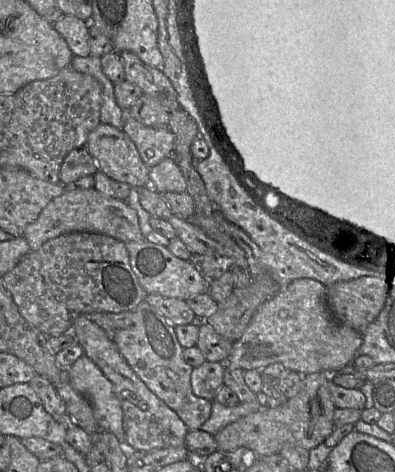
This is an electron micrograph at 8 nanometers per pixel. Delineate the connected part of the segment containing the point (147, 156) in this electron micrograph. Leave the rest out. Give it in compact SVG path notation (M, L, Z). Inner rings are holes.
M126 115L122 130L135 143L143 162L151 168L167 157L173 158L174 135L168 126L145 126Z

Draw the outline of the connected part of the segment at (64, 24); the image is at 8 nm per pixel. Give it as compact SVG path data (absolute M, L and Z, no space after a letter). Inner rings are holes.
M63 14L53 27L65 39L74 56L87 57L90 55L89 24L75 16Z

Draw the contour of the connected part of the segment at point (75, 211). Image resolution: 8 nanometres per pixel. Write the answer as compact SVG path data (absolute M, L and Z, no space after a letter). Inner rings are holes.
M94 188L65 191L51 200L37 220L26 227L23 237L30 251L37 252L48 240L73 232L100 233L124 243L144 240L136 211L126 201L108 197Z

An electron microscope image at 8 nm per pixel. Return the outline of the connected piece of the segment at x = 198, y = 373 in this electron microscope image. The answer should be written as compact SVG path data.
M208 361L193 368L191 373L193 393L197 397L213 401L218 389L224 385L223 376L225 370L225 363Z

